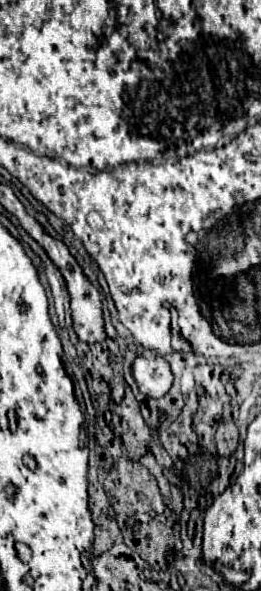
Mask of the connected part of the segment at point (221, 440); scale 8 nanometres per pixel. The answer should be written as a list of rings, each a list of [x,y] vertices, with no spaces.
[[[227,419],[219,425],[217,433],[215,433],[215,447],[217,447],[217,453],[221,457],[229,457],[231,453],[235,453],[237,449],[237,439],[239,439],[239,431],[237,431],[237,425],[233,419]]]

